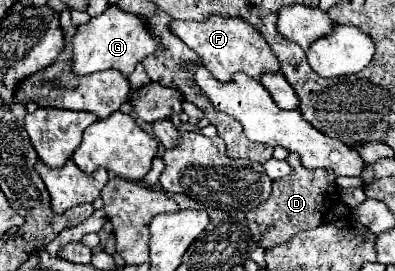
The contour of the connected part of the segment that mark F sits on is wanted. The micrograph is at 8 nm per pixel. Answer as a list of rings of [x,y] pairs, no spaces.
[[[212,16],[206,22],[194,22],[194,20],[172,20],[170,30],[186,44],[190,46],[204,62],[208,72],[216,76],[220,82],[232,80],[236,72],[244,72],[252,78],[260,78],[266,72],[280,72],[280,62],[274,56],[272,48],[264,40],[256,28],[252,28],[248,22],[240,18],[222,18]]]

